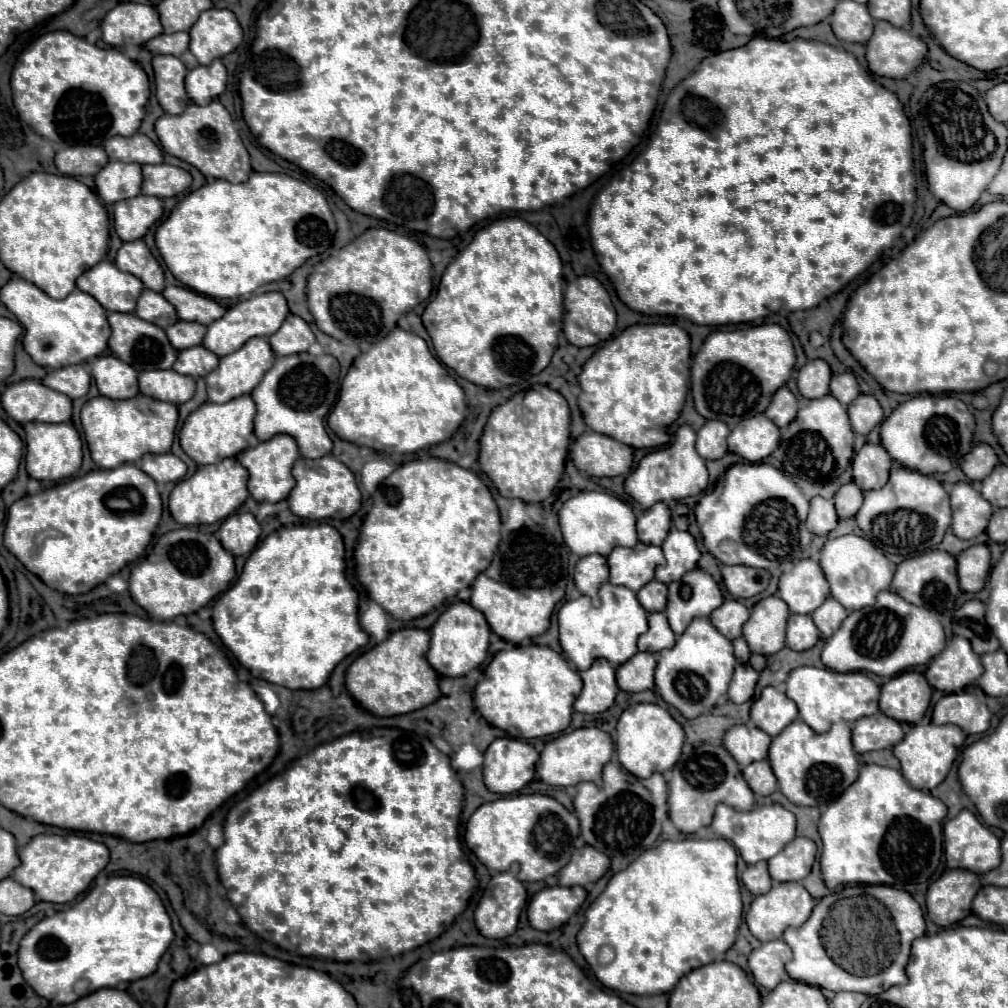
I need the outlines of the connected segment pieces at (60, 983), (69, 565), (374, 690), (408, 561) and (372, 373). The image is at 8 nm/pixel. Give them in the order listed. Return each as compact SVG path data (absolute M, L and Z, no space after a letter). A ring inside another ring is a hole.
M110 877L104 887L94 887L82 901L72 905L70 909L36 923L18 945L18 967L24 981L34 989L36 995L58 1005L70 1005L96 989L118 987L120 983L132 983L136 979L152 975L172 939L172 923L156 891L138 877ZM104 893L110 895L112 905L104 913L100 913L96 907L98 897Z
M124 463L116 469L94 469L84 477L74 477L64 483L50 487L48 491L40 491L36 495L26 495L10 505L6 529L4 529L4 547L34 575L38 575L48 587L78 595L88 593L96 585L104 583L110 575L118 573L128 563L136 561L144 549L148 547L152 533L162 515L162 501L156 489L156 483L136 465ZM44 529L58 529L62 537L46 539L42 549L36 549L34 535Z
M406 627L390 633L386 641L360 655L346 671L348 693L370 713L380 717L392 717L416 711L434 703L440 697L438 673L430 667L426 651L430 645L430 633L416 627Z
M436 457L416 459L400 465L372 495L372 509L362 523L354 549L354 573L370 599L394 619L416 619L440 607L460 589L470 587L476 575L490 565L501 541L500 530L498 507L476 473Z
M396 327L354 359L342 381L338 403L328 415L328 427L342 441L392 455L448 441L462 425L464 415L466 395L446 365L430 353L422 337Z

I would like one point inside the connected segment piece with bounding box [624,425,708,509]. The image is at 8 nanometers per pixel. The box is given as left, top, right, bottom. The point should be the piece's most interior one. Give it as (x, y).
(674, 472)

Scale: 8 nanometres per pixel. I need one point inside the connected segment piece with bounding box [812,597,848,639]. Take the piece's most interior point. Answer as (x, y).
(829, 617)

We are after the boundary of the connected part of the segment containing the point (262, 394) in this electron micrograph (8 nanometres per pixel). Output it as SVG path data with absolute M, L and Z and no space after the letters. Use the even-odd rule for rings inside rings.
M288 355L274 359L272 369L262 377L252 391L256 403L254 435L258 441L272 439L278 433L286 433L296 439L300 455L306 459L320 459L332 451L332 441L324 429L324 417L332 409L338 397L340 365L332 355Z

